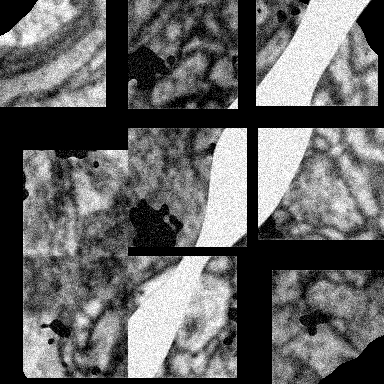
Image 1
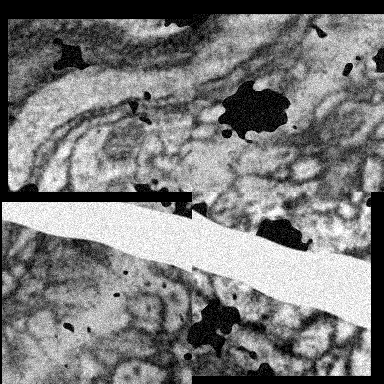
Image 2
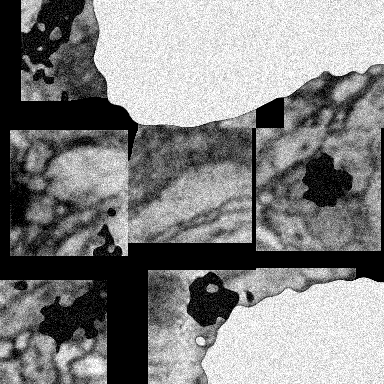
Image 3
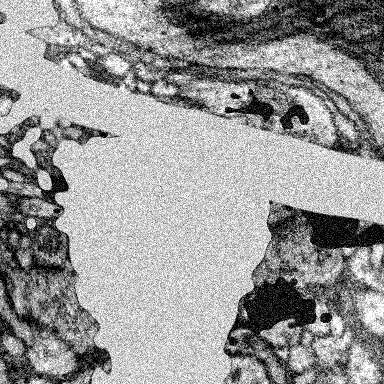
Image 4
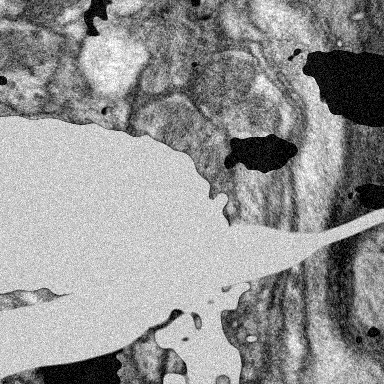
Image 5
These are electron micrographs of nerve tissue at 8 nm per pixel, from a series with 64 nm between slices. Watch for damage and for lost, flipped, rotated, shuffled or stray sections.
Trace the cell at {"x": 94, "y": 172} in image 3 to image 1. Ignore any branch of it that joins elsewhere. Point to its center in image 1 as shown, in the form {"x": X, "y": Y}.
{"x": 195, "y": 312}

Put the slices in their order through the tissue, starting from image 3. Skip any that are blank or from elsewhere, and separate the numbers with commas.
3, 2, 4, 5, 1

